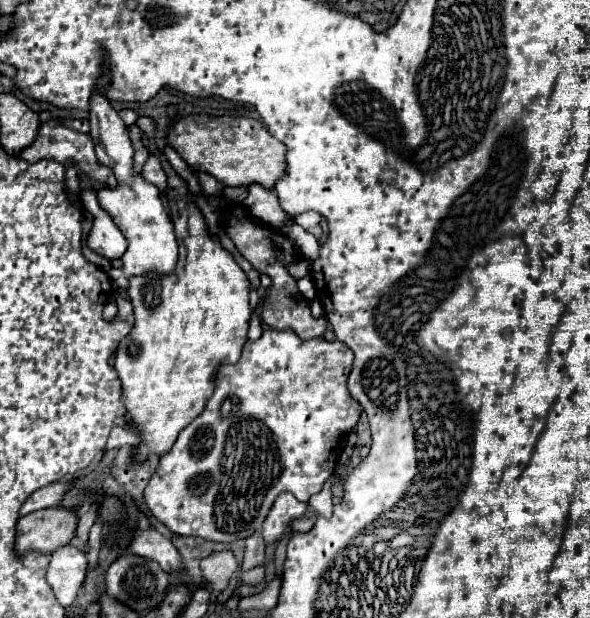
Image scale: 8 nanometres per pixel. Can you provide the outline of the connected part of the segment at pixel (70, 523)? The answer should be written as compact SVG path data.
M63 505L47 507L23 515L17 523L17 553L43 551L53 553L57 547L71 543L77 529L75 509Z

